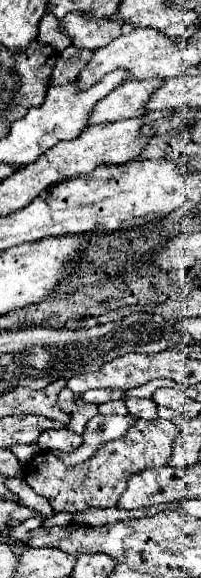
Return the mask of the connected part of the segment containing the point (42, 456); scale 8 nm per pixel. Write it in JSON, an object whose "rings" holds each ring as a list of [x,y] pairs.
{"rings":[[[137,420],[125,436],[105,442],[89,460],[77,466],[65,466],[53,452],[39,452],[25,464],[27,484],[45,496],[55,512],[81,512],[87,508],[111,508],[127,488],[127,478],[147,468],[165,466],[171,458],[175,424],[167,420]]]}

